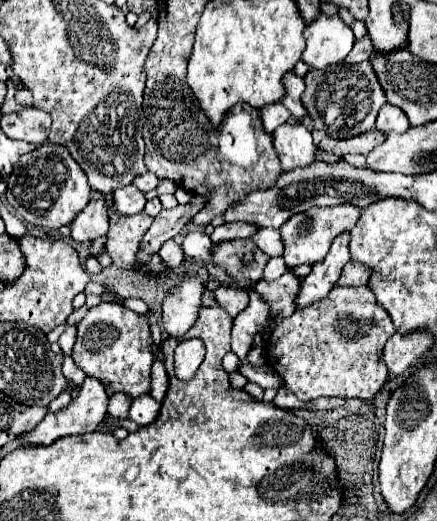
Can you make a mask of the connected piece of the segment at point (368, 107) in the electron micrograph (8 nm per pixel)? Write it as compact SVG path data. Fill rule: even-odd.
M369 61L357 63L357 65L331 65L321 71L313 69L305 75L305 85L307 85L307 89L301 97L301 101L313 119L313 127L317 131L325 129L327 135L335 137L335 139L349 139L349 137L371 131L375 127L379 109L387 103L385 93L381 89ZM331 103L339 105L343 109L343 115L331 127L327 127L325 121L327 121L327 111L329 111Z

